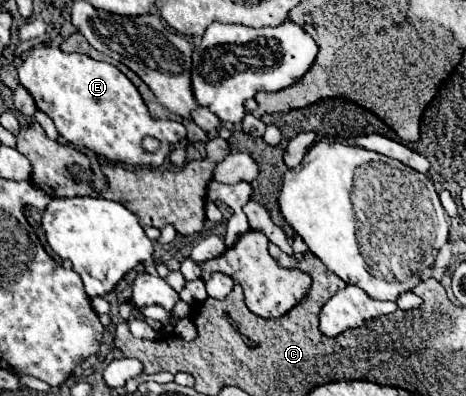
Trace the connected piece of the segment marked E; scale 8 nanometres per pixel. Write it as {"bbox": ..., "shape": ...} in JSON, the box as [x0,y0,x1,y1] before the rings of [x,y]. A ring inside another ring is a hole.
{"bbox":[19,45,187,167],"shape":[[[45,45],[35,47],[19,67],[19,81],[33,95],[37,109],[45,111],[53,119],[61,137],[65,137],[75,147],[87,147],[113,161],[123,161],[129,165],[143,165],[143,167],[159,167],[169,155],[171,145],[181,141],[187,133],[183,123],[151,117],[137,87],[115,65],[105,61],[95,61],[83,53],[65,53],[59,47],[45,47]],[[145,137],[159,139],[161,147],[155,153],[147,153],[141,145]]]}

